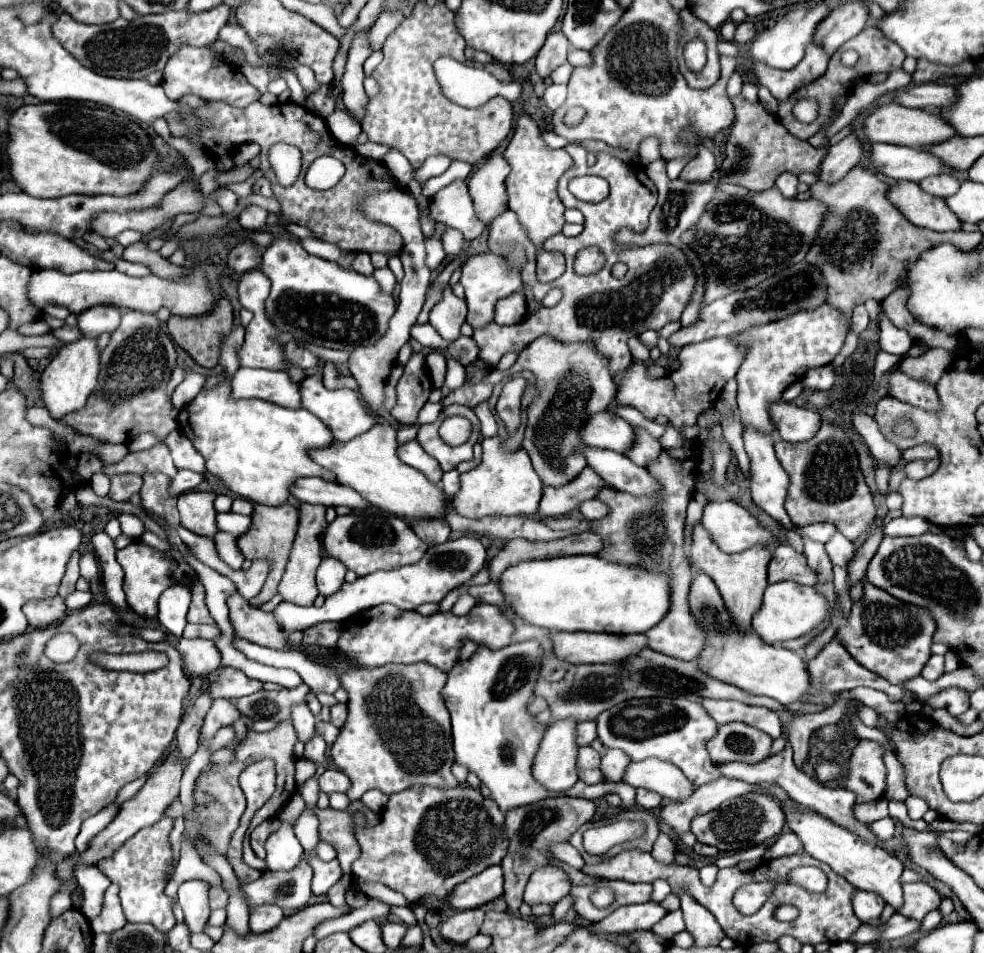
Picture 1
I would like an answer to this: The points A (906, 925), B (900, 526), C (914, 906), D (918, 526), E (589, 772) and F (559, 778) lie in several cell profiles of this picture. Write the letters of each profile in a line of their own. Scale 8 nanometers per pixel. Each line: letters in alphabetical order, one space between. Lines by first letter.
A
B D
C
E
F

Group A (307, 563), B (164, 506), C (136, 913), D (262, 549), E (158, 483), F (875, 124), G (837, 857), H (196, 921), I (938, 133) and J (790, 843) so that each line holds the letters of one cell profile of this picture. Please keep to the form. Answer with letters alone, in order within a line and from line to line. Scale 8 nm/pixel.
A
B E
C
D
F I
G
H
J

